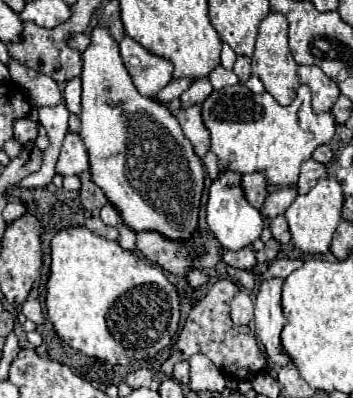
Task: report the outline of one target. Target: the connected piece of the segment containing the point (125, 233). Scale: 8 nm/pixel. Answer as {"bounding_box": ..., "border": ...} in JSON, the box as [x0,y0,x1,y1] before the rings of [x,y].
{"bounding_box":[117,221,135,251],"border":[[[119,221],[117,229],[119,229],[119,245],[123,249],[131,249],[133,251],[135,249],[135,233],[133,233],[133,229],[127,227],[123,221]]]}

